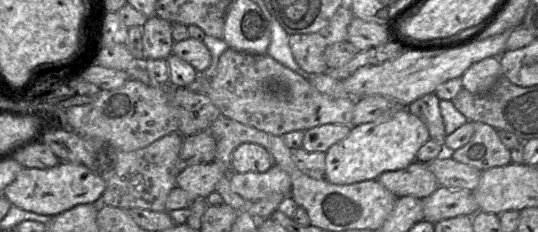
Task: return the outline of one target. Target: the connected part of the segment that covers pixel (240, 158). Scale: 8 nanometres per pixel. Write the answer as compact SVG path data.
M243 143L233 152L231 171L234 173L263 173L275 165L270 152L255 143Z

